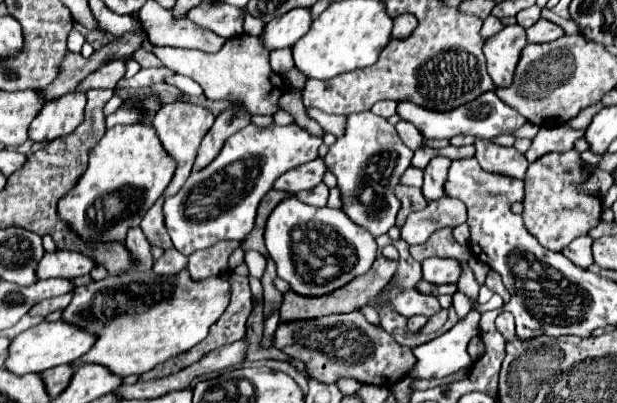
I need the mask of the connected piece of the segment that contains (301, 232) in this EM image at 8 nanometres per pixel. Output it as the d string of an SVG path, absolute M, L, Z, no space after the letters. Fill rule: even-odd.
M295 196L281 200L281 204L277 204L277 208L273 208L273 212L269 214L269 220L265 226L265 244L267 244L269 256L277 264L277 276L287 280L291 288L303 296L323 296L345 286L355 276L365 274L377 256L375 238L369 232L365 232L365 228L359 228L357 224L353 224L343 210L327 208L327 206L315 208L315 206L303 204ZM313 230L315 230L315 242L313 242ZM319 238L325 238L325 244L321 244ZM303 248L307 248L307 252L311 254L303 254L305 252ZM327 256L341 256L345 270L341 270L339 276L325 280L323 284L317 284L315 278L309 274L307 266L319 268L325 264Z

